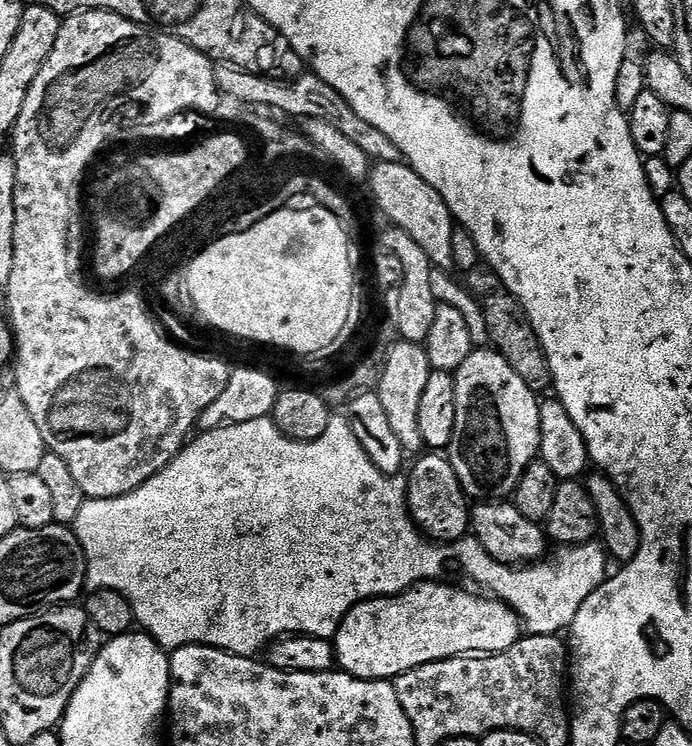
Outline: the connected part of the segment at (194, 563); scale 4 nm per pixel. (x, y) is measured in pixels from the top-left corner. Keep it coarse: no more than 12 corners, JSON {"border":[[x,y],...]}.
{"border":[[344,414],[200,432],[85,499],[87,587],[166,650],[332,640],[465,572],[531,635],[610,572],[429,540]]}

